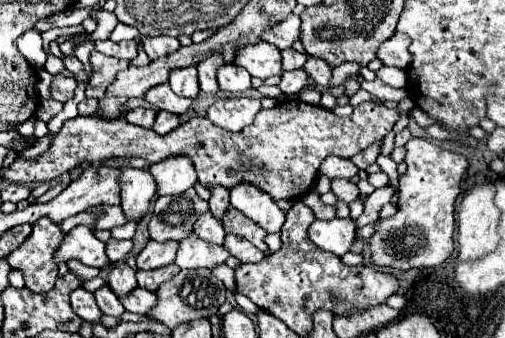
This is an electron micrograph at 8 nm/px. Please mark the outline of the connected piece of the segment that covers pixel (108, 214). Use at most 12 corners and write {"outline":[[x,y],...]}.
{"outline":[[104,206],[100,230],[124,226],[128,218],[120,206]]}

